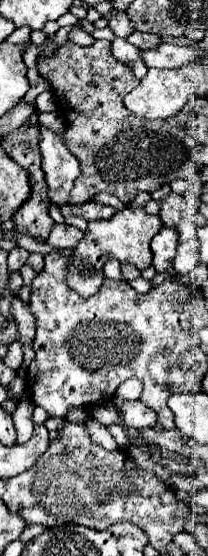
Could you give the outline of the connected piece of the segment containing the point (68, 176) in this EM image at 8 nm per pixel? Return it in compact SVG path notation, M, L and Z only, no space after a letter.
M40 126L42 140L42 170L46 174L48 184L48 197L52 204L61 207L69 203L70 188L74 186L74 178L80 176L80 162L72 156L62 138L52 130Z

